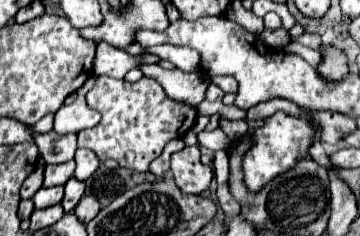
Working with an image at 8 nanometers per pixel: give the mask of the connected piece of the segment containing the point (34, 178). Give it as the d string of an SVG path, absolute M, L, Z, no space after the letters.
M38 166L22 184L20 188L20 196L26 200L26 198L32 198L40 188L42 188L42 172L44 172L44 166Z

